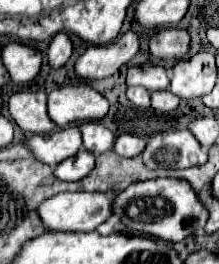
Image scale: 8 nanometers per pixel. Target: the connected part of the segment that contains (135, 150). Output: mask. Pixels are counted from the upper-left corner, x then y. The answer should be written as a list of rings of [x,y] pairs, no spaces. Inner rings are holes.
[[[123,133],[117,137],[115,141],[115,153],[121,155],[121,157],[137,157],[143,153],[145,149],[145,139],[137,137],[137,135],[129,135],[129,133]]]

